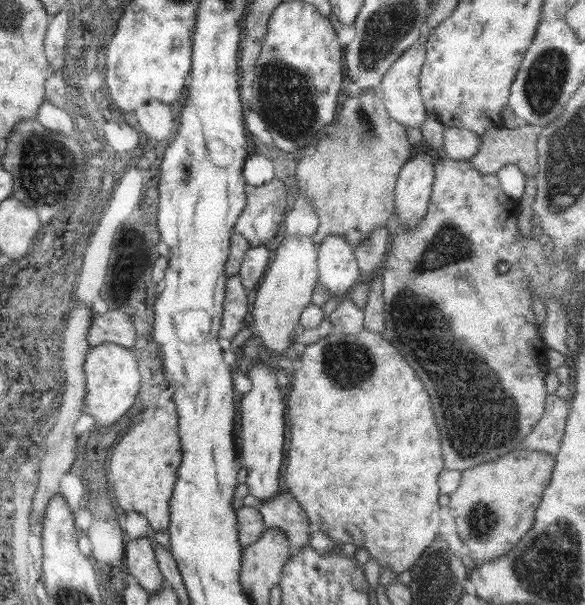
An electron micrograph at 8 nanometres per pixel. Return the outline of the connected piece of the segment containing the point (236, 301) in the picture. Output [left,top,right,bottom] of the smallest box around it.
[219,275,247,340]

